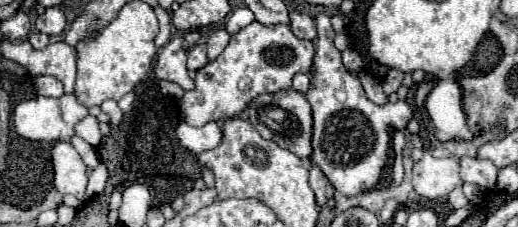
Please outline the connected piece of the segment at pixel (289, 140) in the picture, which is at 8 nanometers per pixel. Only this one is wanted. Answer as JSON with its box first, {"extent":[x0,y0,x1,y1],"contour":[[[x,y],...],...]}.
{"extent":[247,89,313,159],"contour":[[[289,89],[289,91],[259,95],[259,97],[255,97],[249,103],[247,115],[249,115],[251,125],[261,133],[263,139],[275,141],[279,147],[289,149],[291,153],[295,153],[301,159],[309,159],[311,157],[311,153],[313,153],[313,147],[311,147],[313,115],[311,115],[309,101],[301,93]]]}

